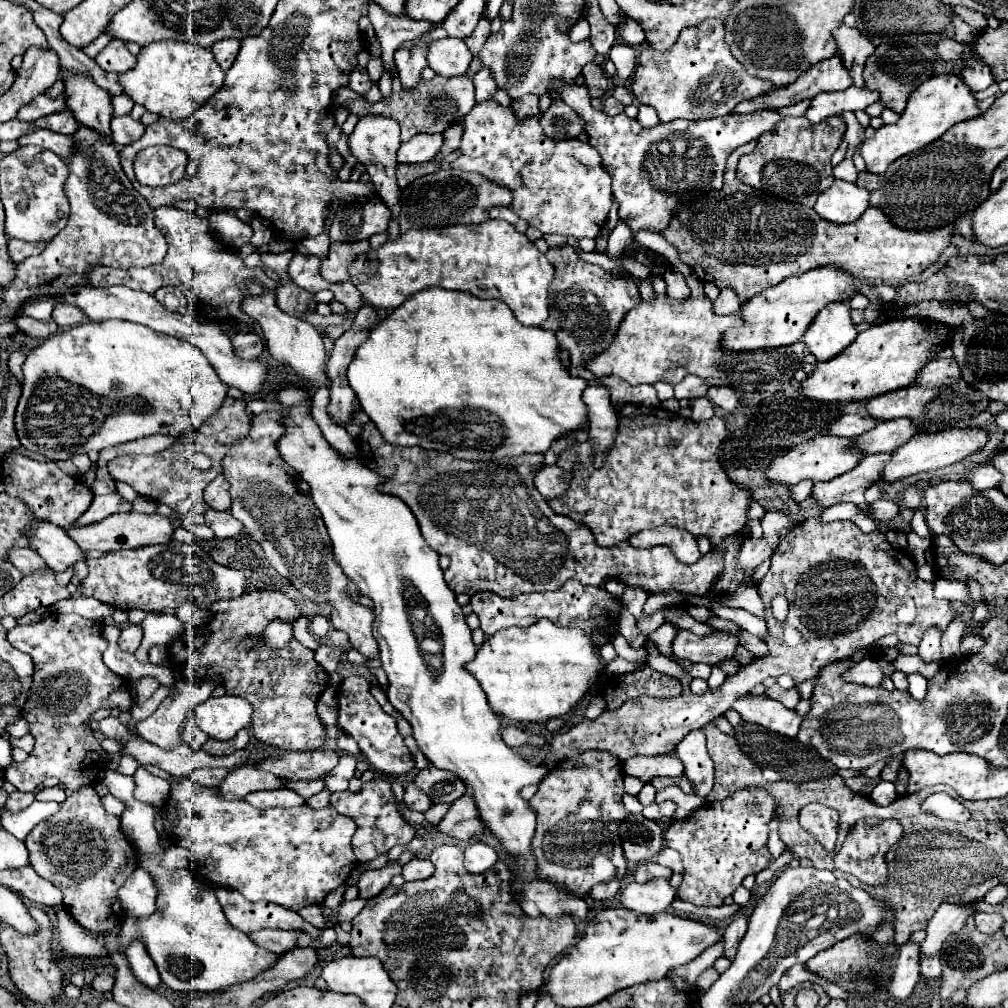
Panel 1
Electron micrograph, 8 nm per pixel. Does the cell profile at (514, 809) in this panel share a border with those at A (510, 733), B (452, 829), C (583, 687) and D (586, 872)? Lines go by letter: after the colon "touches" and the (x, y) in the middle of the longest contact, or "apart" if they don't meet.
A: touches (503, 739)
B: touches (476, 809)
C: touches (481, 687)
D: touches (535, 858)

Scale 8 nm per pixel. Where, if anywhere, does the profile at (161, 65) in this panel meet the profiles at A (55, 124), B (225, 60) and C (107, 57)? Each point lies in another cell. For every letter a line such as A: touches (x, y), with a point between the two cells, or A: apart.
A: apart
B: touches (215, 60)
C: touches (130, 68)

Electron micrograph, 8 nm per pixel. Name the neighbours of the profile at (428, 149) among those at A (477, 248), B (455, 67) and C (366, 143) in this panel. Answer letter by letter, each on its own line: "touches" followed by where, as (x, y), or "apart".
A: apart
B: apart
C: touches (396, 153)

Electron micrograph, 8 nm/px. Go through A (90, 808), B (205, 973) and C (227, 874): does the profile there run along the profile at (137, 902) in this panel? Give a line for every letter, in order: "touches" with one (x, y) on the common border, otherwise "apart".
A: touches (120, 888)
B: touches (156, 887)
C: apart

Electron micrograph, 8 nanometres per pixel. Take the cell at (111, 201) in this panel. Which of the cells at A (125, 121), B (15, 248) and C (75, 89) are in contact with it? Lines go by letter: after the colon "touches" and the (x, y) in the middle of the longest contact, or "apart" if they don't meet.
A: touches (114, 144)
B: touches (33, 255)
C: touches (95, 131)

